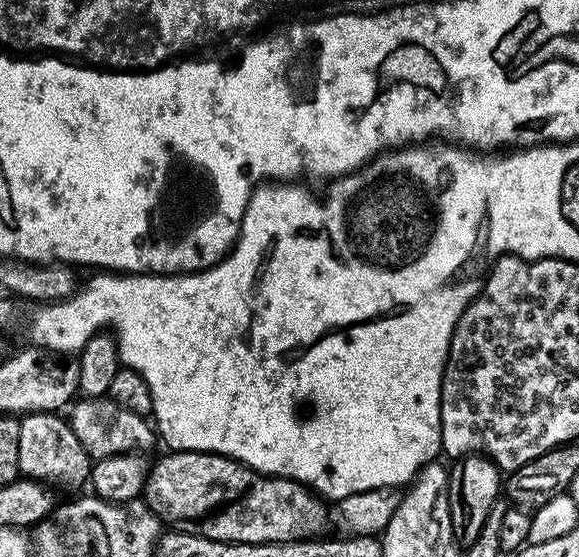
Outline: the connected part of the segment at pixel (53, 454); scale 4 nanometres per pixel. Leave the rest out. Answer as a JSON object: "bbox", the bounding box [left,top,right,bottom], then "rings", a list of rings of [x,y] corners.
{"bbox":[19,410,91,487],"rings":[[[42,410],[31,412],[19,418],[21,424],[19,472],[22,477],[35,482],[50,484],[52,487],[79,486],[91,476],[90,454],[85,452],[77,432],[73,432],[70,421],[62,413]]]}

